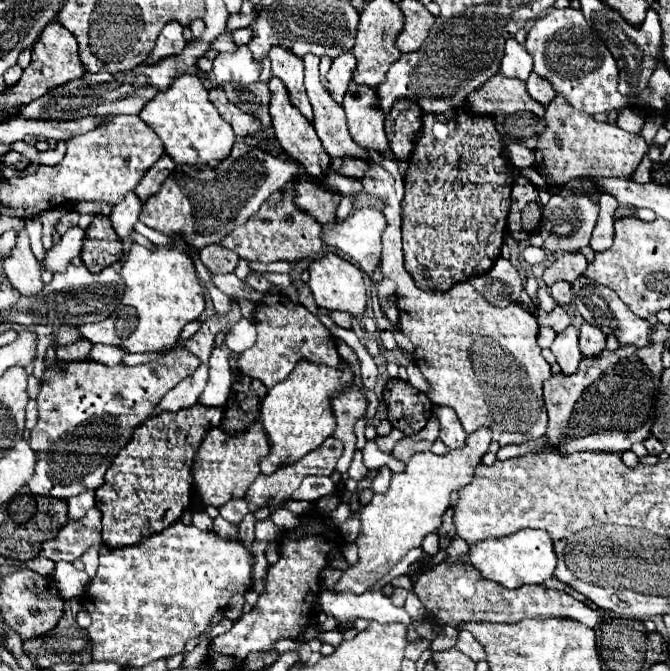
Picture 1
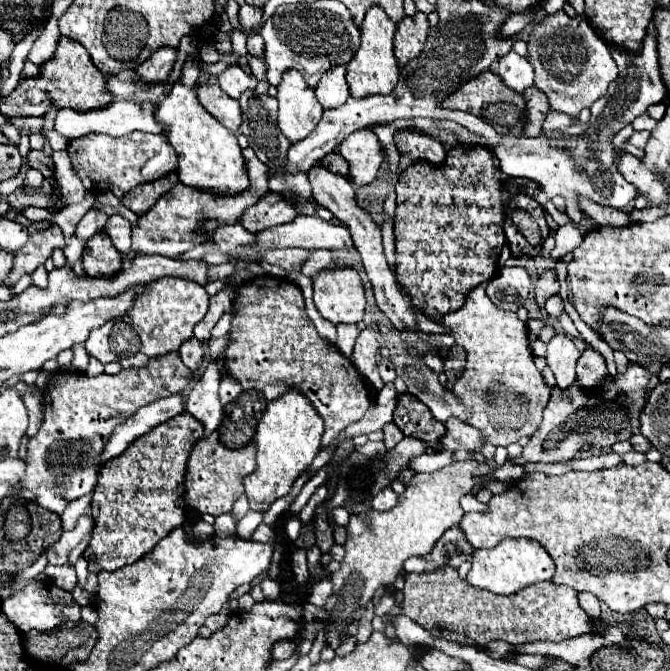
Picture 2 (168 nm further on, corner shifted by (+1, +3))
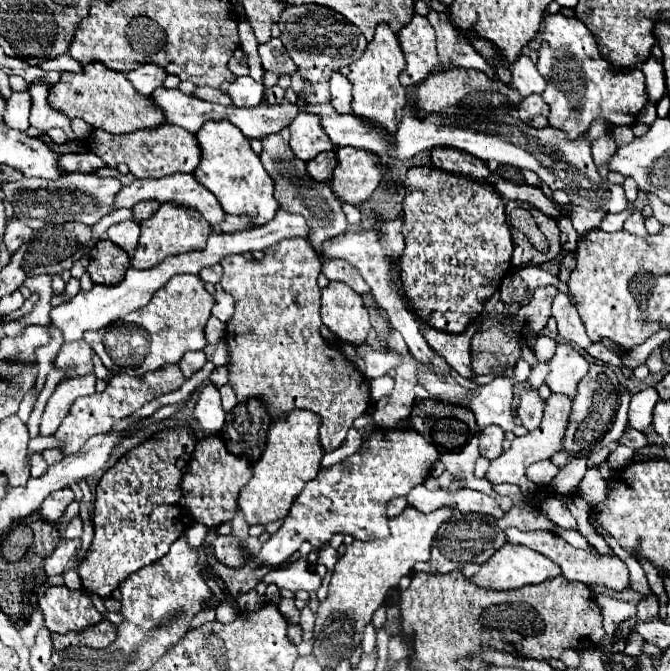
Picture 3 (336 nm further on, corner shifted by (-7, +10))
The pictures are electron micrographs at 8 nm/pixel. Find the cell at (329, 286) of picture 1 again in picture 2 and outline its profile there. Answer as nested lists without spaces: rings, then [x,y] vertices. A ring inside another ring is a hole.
[[[352,267],[322,271],[314,281],[314,305],[332,325],[360,323],[364,317],[366,297],[358,271]]]

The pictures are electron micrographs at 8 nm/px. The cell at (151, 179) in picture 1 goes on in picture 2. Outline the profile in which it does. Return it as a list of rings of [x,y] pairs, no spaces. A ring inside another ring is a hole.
[[[170,173],[168,177],[164,179],[158,179],[158,181],[152,181],[152,183],[146,183],[146,185],[138,185],[136,189],[124,193],[122,197],[122,203],[134,211],[136,215],[144,215],[162,195],[166,195],[174,185],[178,183],[178,175],[176,173]]]

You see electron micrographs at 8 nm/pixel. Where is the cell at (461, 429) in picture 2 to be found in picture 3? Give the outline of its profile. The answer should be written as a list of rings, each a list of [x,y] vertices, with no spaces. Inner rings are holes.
[[[486,426],[478,432],[480,438],[480,454],[488,460],[494,460],[502,454],[502,442],[504,442],[504,432],[500,426]]]

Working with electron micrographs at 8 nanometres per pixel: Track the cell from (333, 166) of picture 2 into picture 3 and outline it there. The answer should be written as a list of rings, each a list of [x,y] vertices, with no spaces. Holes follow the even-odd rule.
[[[332,150],[322,152],[322,154],[318,154],[318,158],[312,158],[308,162],[308,174],[318,182],[326,182],[326,180],[332,178],[332,172],[334,172],[336,166],[338,166],[336,154]]]

